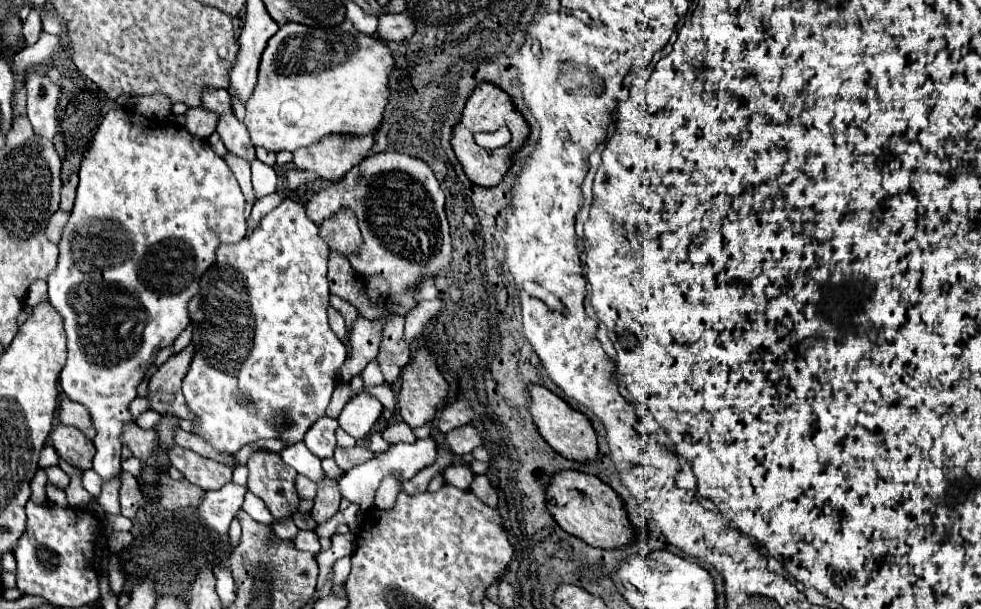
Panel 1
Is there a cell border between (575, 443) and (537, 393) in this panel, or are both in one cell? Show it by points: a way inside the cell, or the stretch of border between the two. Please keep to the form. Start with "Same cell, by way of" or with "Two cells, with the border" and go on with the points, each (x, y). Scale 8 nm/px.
Same cell, by way of (561, 417)

